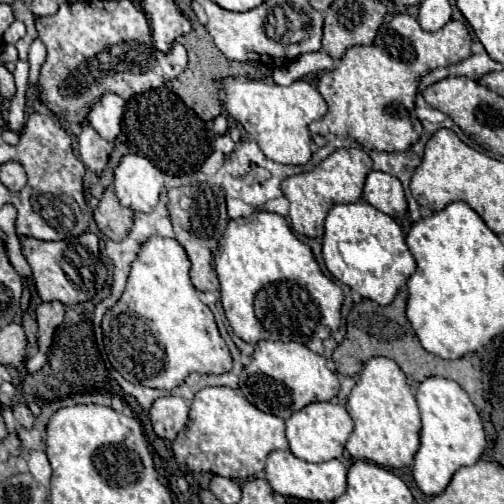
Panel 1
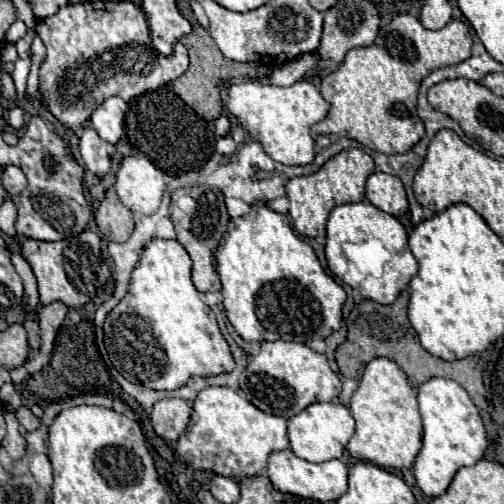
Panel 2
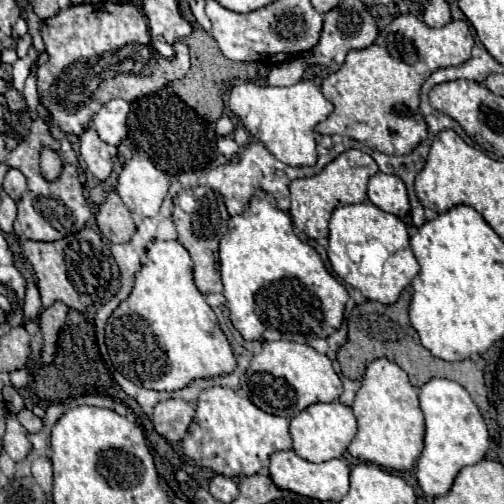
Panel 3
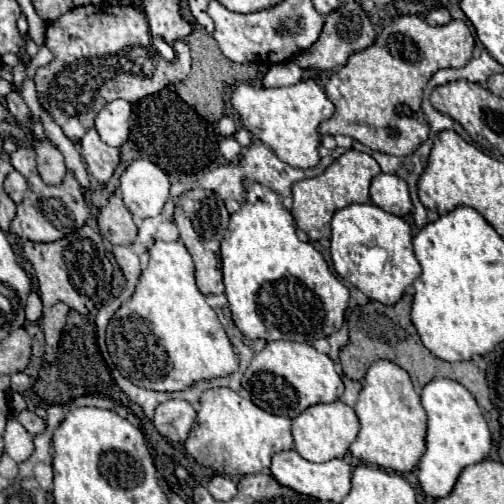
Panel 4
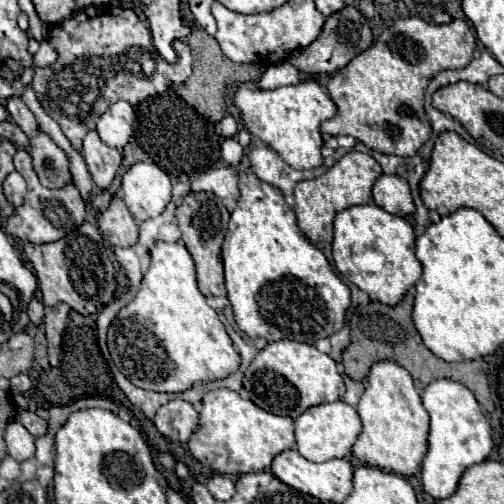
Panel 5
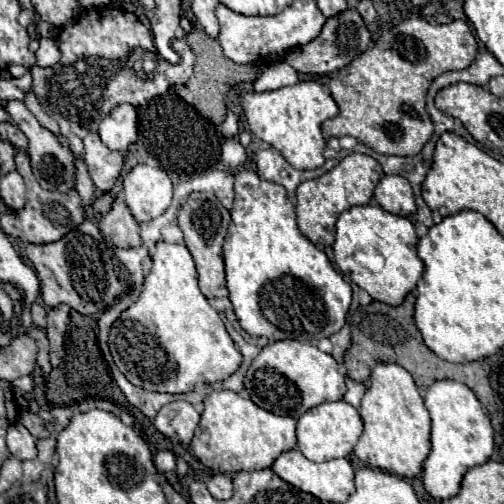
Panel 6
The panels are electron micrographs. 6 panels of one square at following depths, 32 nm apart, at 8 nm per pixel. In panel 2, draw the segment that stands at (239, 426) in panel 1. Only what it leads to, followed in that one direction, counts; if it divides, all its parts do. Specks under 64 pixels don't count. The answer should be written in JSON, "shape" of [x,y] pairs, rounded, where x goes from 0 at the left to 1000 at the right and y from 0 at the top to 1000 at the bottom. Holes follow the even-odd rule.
{"shape":[[[405,770],[381,802],[369,869],[353,869],[353,909],[385,933],[421,933],[448,948],[508,944],[528,929],[528,909],[544,893],[571,893],[567,833],[500,806],[460,770]]]}

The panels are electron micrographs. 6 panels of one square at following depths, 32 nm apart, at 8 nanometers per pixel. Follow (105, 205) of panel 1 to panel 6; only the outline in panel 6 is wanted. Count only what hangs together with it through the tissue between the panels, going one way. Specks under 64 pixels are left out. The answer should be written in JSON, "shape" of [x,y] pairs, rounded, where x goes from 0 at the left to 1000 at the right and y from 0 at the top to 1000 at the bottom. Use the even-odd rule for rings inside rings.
{"shape":[[[234,389],[222,401],[222,413],[202,429],[198,456],[206,476],[230,492],[266,492],[278,484],[278,448],[242,389]]]}

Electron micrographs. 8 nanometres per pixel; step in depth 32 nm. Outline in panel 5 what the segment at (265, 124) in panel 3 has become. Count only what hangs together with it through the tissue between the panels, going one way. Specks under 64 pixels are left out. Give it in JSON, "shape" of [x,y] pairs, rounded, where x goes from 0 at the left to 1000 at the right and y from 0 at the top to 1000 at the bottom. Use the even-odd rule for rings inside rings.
{"shape":[[[607,159],[544,179],[492,175],[480,167],[464,187],[464,210],[476,218],[484,250],[496,258],[496,266],[548,298],[552,310],[579,333],[615,337],[639,325],[635,246],[667,226],[667,210],[631,163]]]}

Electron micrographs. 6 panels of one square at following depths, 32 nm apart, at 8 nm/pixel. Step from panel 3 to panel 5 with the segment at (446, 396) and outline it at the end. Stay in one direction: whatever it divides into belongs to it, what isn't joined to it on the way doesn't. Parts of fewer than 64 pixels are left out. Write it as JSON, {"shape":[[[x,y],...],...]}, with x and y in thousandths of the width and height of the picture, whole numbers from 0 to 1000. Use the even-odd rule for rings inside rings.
{"shape":[[[861,754],[841,770],[837,802],[853,821],[853,857],[849,857],[849,897],[833,921],[833,952],[841,972],[857,988],[877,992],[901,980],[909,948],[929,925],[952,921],[968,909],[980,885],[976,853],[940,782],[913,758]]]}

